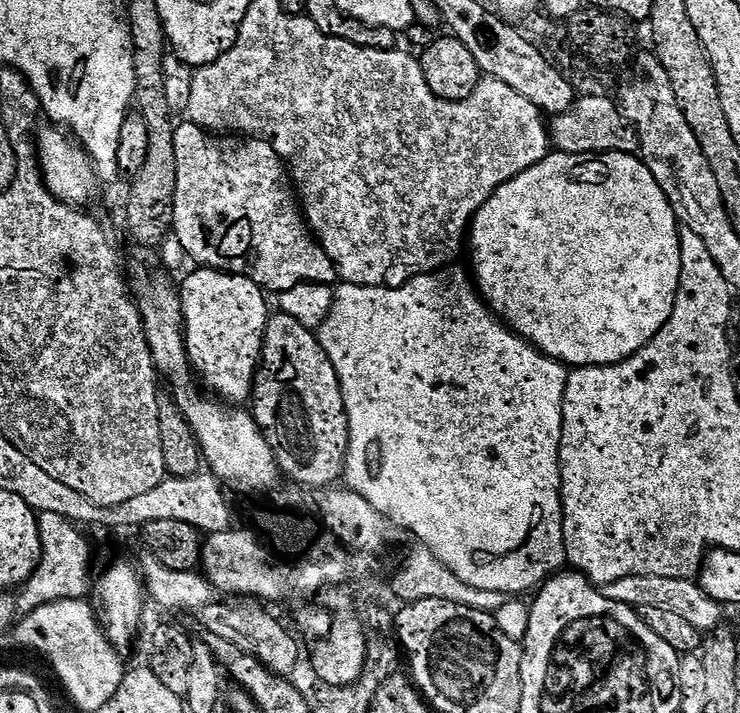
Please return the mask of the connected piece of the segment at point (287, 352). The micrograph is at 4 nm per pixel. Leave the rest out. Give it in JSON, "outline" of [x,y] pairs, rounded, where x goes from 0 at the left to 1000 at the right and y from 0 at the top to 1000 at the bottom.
{"outline":[[[380,436],[362,446],[338,576],[388,672],[391,668],[412,679],[412,686],[431,687],[464,669],[470,641],[470,582],[457,525],[435,491],[431,470]]]}

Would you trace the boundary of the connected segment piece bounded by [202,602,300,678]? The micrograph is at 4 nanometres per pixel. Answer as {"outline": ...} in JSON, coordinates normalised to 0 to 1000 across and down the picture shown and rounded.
{"outline":[[[314,844],[297,846],[280,847],[273,856],[277,882],[295,889],[295,895],[305,895],[305,900],[316,900],[316,906],[322,906],[322,912],[343,921],[345,926],[351,926],[372,948],[393,950],[396,947],[393,942],[405,931],[405,909],[400,905],[399,895],[365,860],[345,853],[345,850],[351,851],[345,846],[326,846],[330,847],[326,853],[318,853],[314,849],[318,846]]]}

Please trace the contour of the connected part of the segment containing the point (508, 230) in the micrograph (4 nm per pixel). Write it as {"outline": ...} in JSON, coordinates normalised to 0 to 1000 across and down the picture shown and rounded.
{"outline":[[[747,212],[732,227],[716,233],[716,238],[673,261],[673,266],[668,266],[664,278],[643,297],[635,316],[641,398],[649,411],[649,419],[665,433],[665,439],[732,496],[774,518],[841,509],[878,481],[907,446],[918,410],[918,387],[922,384],[919,321],[920,316],[907,285],[864,217],[853,213],[765,216]]]}

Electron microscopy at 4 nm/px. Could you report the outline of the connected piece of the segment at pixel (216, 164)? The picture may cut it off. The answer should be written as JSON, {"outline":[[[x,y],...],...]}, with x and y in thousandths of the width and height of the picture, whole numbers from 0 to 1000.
{"outline":[[[258,171],[238,174],[235,188],[235,216],[241,222],[241,255],[235,266],[235,289],[232,290],[232,325],[241,338],[250,348],[250,356],[255,366],[278,376],[292,376],[296,381],[315,381],[319,387],[331,387],[345,396],[350,404],[357,405],[362,412],[377,412],[392,407],[408,397],[427,397],[453,400],[457,393],[457,383],[453,367],[443,360],[441,351],[431,337],[422,330],[416,310],[411,307],[409,296],[392,262],[391,248],[386,245],[386,231],[378,223],[378,217],[357,196],[345,194],[326,194],[319,188],[288,188],[278,180],[270,180]]]}

